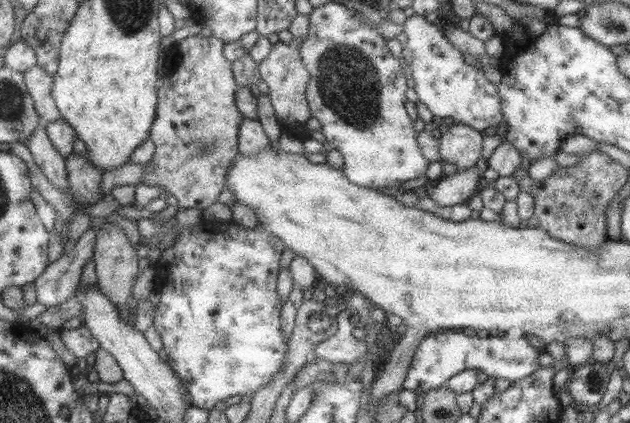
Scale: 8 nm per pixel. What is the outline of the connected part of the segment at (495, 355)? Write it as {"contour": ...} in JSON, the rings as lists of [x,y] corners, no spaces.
{"contour":[[[455,330],[432,332],[416,348],[411,367],[407,370],[407,377],[401,387],[422,395],[428,390],[443,386],[452,375],[465,370],[480,370],[487,378],[518,381],[540,367],[538,355],[541,349],[541,346],[526,336],[508,339],[501,334],[478,337],[464,335],[462,331]]]}

